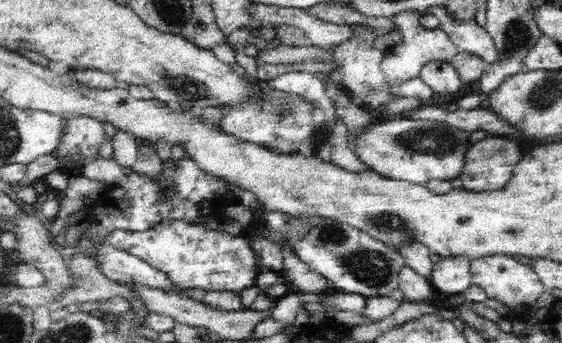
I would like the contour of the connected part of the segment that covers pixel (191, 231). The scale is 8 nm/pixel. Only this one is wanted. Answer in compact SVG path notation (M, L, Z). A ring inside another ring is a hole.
M166 220L145 232L113 231L106 236L105 242L165 272L169 280L181 289L202 288L207 292L231 290L240 293L256 284L258 257L241 234L231 235L226 231L201 228L183 221Z

